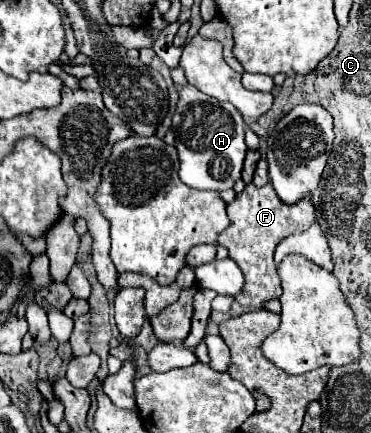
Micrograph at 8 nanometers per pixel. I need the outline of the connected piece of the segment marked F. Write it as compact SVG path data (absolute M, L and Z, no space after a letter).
M251 183L245 187L243 193L237 195L231 205L227 205L227 215L231 225L225 229L225 233L219 235L217 243L229 249L229 257L241 267L245 275L245 285L235 299L243 307L261 309L267 301L281 297L281 281L273 261L273 251L277 243L293 233L305 231L315 221L315 207L309 197L301 199L297 205L285 205L277 197L271 183L263 187L255 187Z

